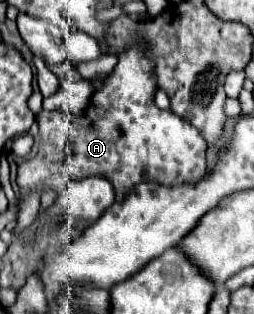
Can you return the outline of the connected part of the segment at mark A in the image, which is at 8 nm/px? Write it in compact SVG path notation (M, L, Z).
M139 38L133 46L123 50L123 56L119 56L113 74L109 74L103 88L91 96L89 106L81 118L71 118L61 110L41 110L37 114L41 138L51 140L53 144L63 138L65 146L73 150L73 156L61 164L53 164L51 158L31 158L23 162L17 176L17 184L23 196L17 200L17 204L23 202L25 194L33 186L41 190L53 188L63 192L71 180L79 180L91 174L103 174L111 178L117 200L123 200L125 194L139 182L177 186L183 182L197 182L207 172L207 142L203 140L201 132L183 118L155 106L155 64L147 60L145 46L147 42Z

